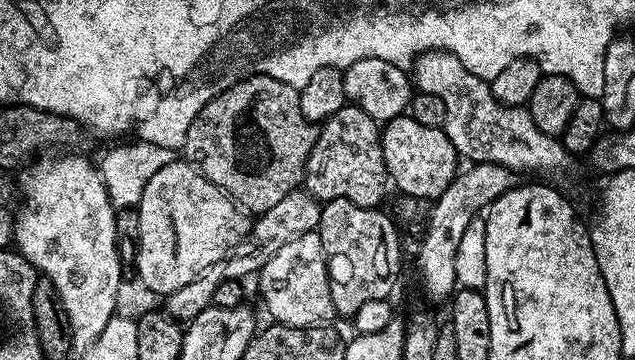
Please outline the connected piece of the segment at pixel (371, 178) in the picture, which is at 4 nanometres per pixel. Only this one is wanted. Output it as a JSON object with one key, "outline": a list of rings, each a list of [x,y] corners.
{"outline":[[[342,106],[332,118],[322,123],[303,165],[302,185],[320,203],[344,198],[358,206],[378,207],[379,201],[389,191],[380,123],[375,122],[373,116],[366,114],[360,106]]]}

